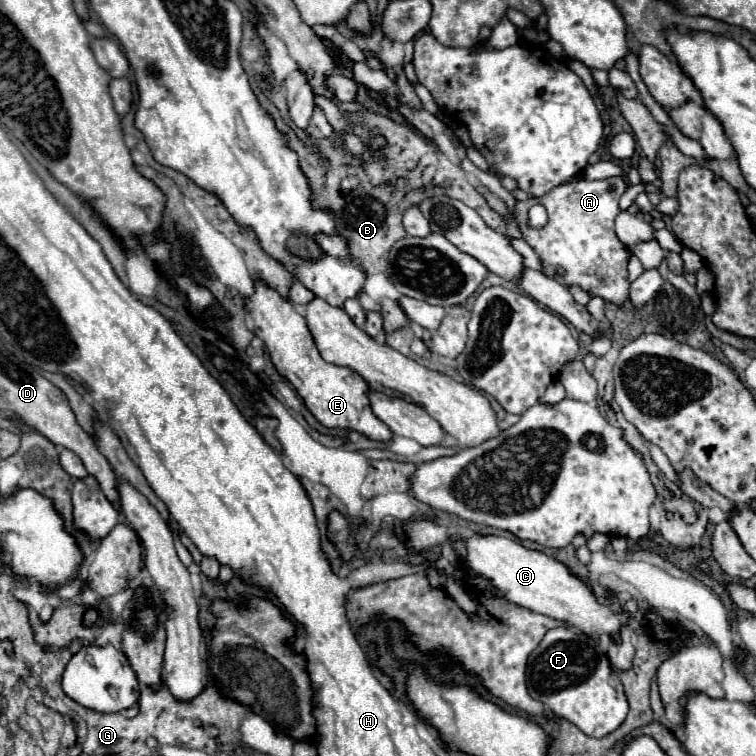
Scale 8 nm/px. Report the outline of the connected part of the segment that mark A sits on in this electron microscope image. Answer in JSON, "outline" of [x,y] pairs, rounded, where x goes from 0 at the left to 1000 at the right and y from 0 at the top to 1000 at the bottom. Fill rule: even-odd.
{"outline":[[[806,234],[795,239],[766,237],[729,250],[718,261],[684,269],[681,290],[692,306],[692,316],[713,335],[721,351],[721,364],[745,377],[766,377],[782,390],[795,390],[803,398],[821,403],[832,393],[829,345],[835,332],[813,311],[813,287],[819,284],[819,261],[827,255],[829,242],[821,234]],[[718,271],[726,292],[716,303],[700,300],[700,276]],[[745,353],[747,364],[734,364],[734,356]]]}

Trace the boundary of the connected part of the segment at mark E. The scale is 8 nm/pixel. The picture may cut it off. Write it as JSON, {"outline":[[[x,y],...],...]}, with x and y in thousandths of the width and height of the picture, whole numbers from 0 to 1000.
{"outline":[[[340,372],[337,388],[332,390],[332,401],[327,401],[327,409],[337,425],[335,440],[351,451],[366,491],[393,515],[406,541],[425,562],[435,567],[472,570],[485,581],[504,586],[520,581],[520,570],[491,544],[491,512],[485,509],[485,504],[472,491],[433,480],[422,470],[403,419],[398,417],[398,411],[390,411],[385,398],[374,396],[364,382],[353,380],[348,372]]]}

